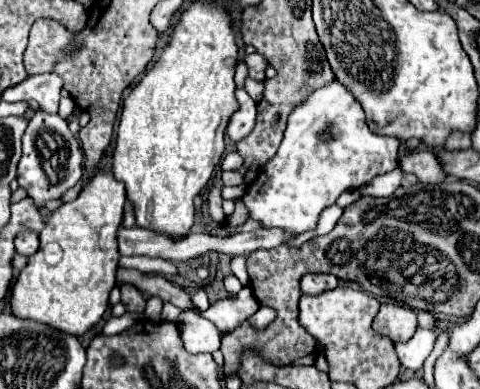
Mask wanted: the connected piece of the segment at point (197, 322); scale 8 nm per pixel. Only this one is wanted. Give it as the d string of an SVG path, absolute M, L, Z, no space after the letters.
M181 313L177 317L177 329L181 331L183 347L197 355L197 353L213 353L221 345L221 333L219 329L207 321L199 313Z

